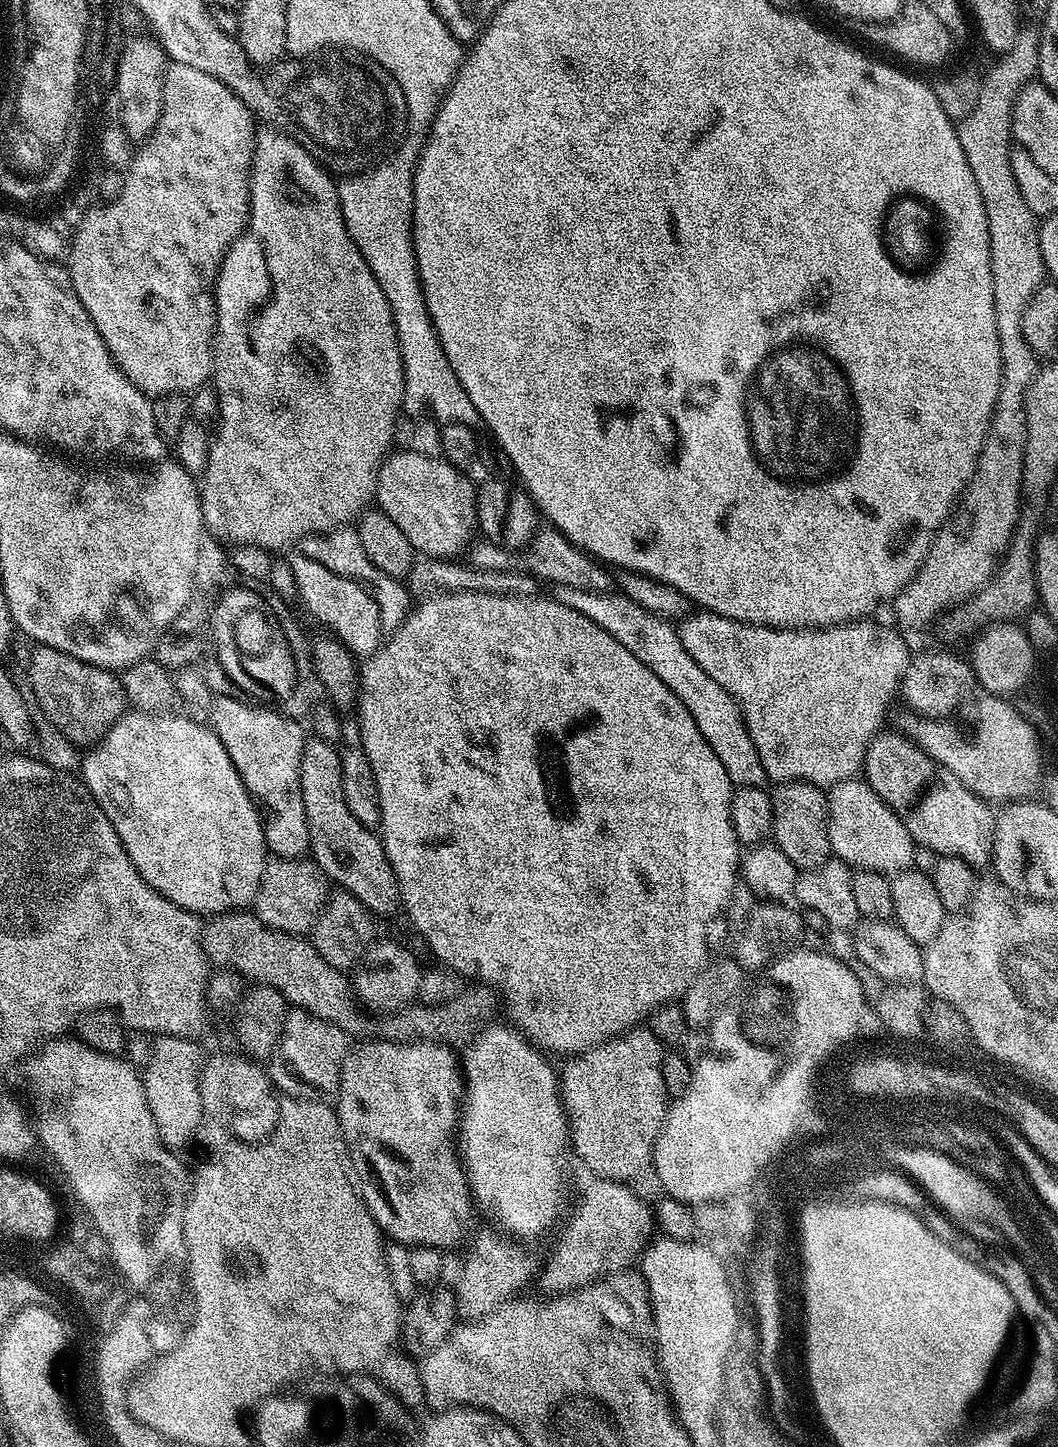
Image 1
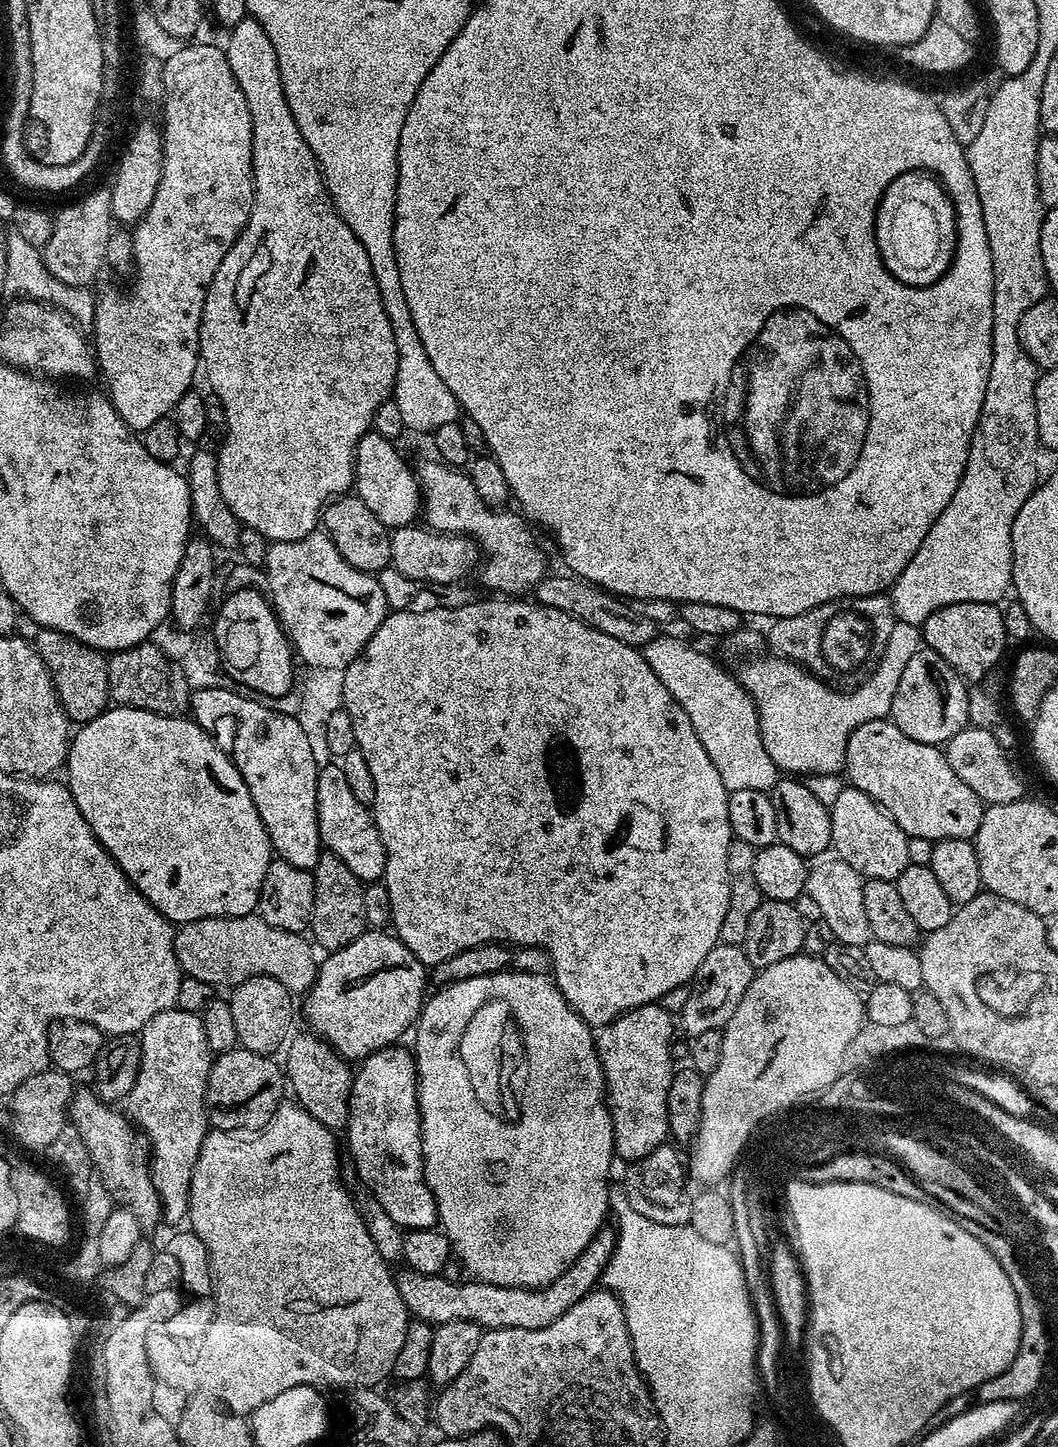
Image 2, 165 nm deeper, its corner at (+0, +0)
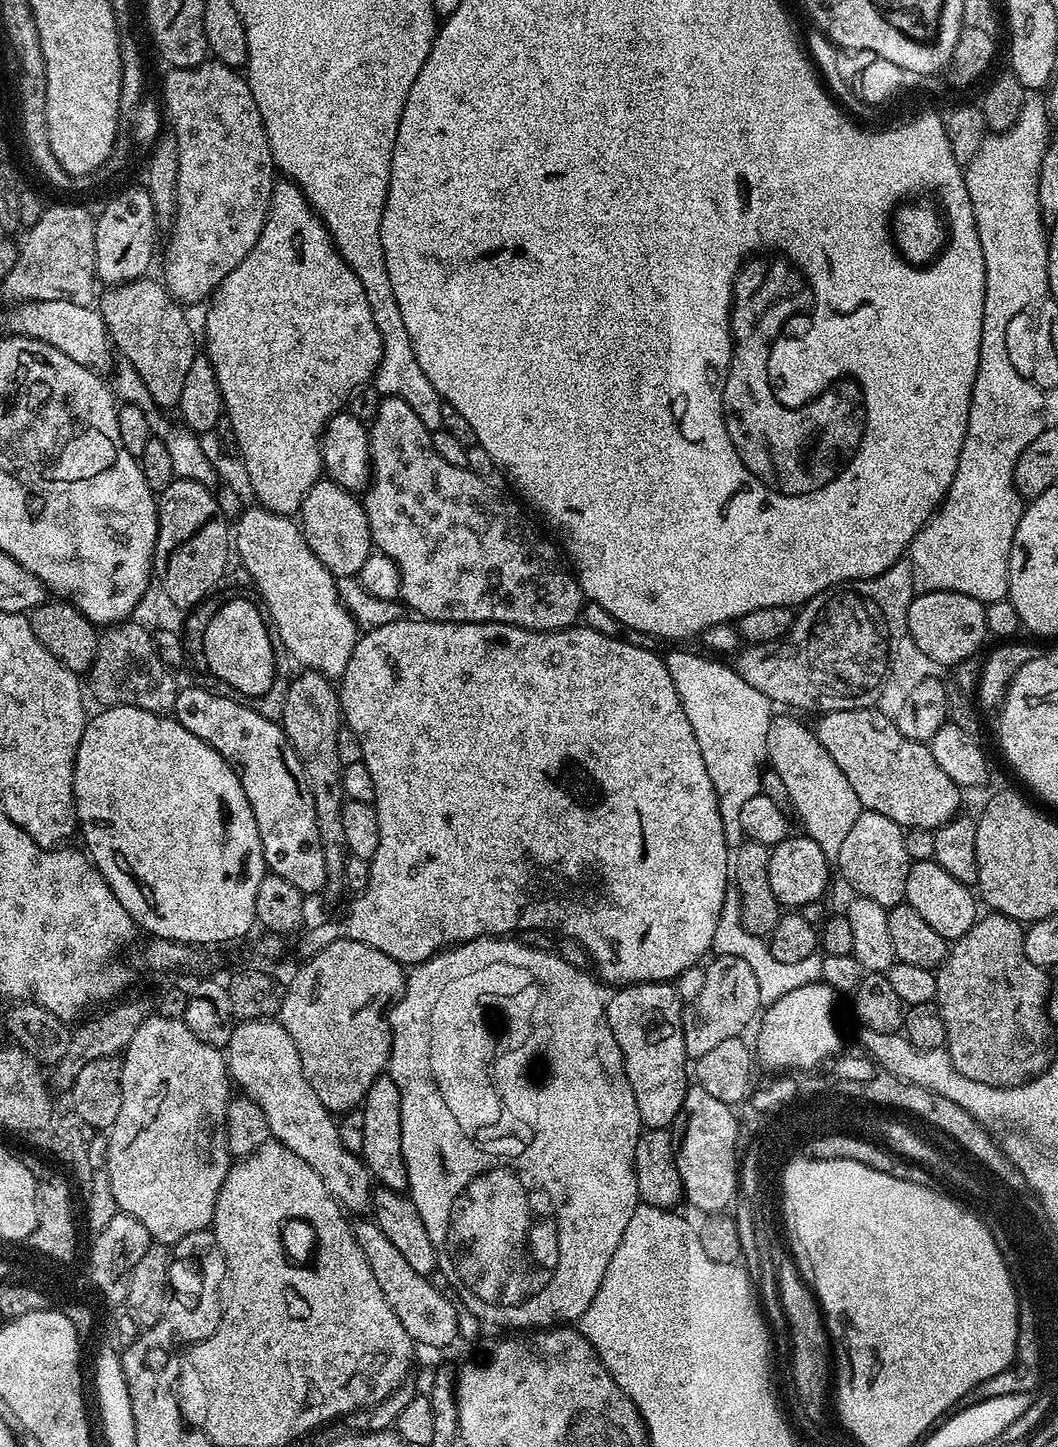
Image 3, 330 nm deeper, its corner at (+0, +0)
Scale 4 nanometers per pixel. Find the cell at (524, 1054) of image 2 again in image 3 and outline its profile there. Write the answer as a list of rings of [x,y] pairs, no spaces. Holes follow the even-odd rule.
[[[482,936],[478,940],[467,940],[465,944],[458,944],[436,953],[421,964],[415,965],[407,973],[404,986],[404,996],[390,1009],[390,1023],[392,1026],[392,1049],[388,1059],[387,1075],[392,1077],[394,1086],[398,1086],[400,1095],[400,1129],[402,1130],[402,1158],[406,1162],[408,1175],[407,1195],[411,1196],[414,1206],[418,1206],[418,1214],[422,1214],[422,1222],[426,1222],[426,1234],[430,1234],[430,1242],[434,1242],[436,1263],[438,1269],[449,1279],[451,1287],[460,1291],[459,1303],[474,1314],[485,1325],[497,1324],[504,1330],[543,1330],[553,1326],[564,1326],[569,1322],[579,1321],[580,1315],[590,1306],[594,1294],[598,1294],[598,1286],[606,1274],[606,1266],[610,1266],[610,1258],[614,1258],[614,1250],[618,1250],[618,1242],[622,1242],[622,1233],[634,1215],[637,1204],[641,1203],[638,1194],[638,1182],[634,1170],[634,1150],[638,1146],[638,1138],[642,1131],[638,1102],[634,1098],[634,1090],[626,1078],[622,1050],[618,1046],[618,1038],[614,1038],[614,1030],[608,1021],[605,993],[600,993],[601,985],[583,968],[570,966],[555,951],[543,952],[526,946],[516,938],[493,938]]]

